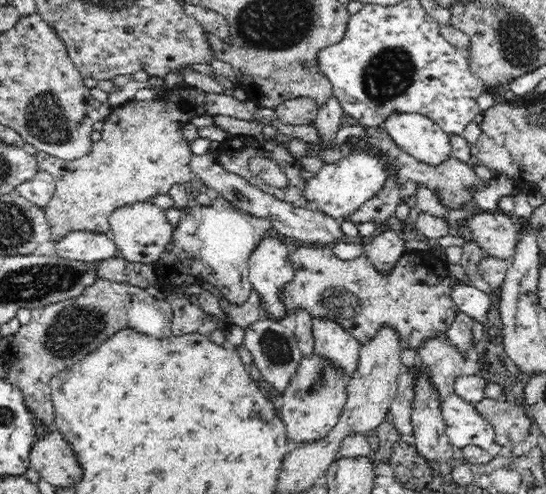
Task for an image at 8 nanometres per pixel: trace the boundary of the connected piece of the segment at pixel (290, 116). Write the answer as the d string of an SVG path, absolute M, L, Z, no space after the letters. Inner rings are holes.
M302 97L282 102L272 109L282 124L308 126L316 120L319 105L312 98Z

